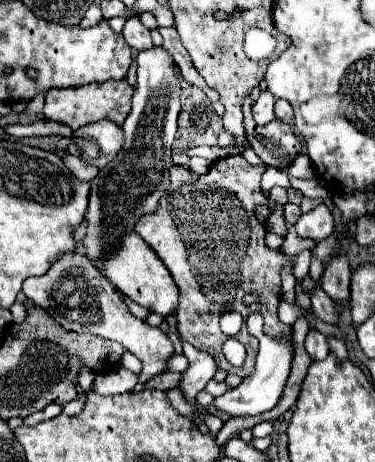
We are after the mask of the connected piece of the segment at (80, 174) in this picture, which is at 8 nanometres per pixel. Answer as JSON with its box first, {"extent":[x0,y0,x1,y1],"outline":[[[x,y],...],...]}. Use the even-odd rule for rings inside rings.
{"extent":[63,155,99,181],"outline":[[[67,155],[63,161],[67,163],[69,171],[71,171],[77,179],[81,179],[81,181],[93,181],[95,175],[97,175],[97,171],[99,171],[97,167],[87,165],[87,163],[83,163],[79,157],[73,157],[73,155]]]}

